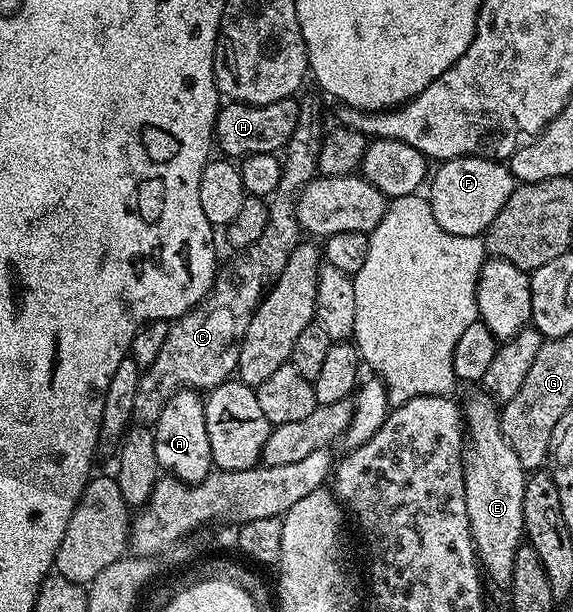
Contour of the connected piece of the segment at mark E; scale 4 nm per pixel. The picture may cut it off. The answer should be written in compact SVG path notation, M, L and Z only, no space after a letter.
M477 393L464 403L464 505L470 522L470 536L474 539L474 554L485 578L502 589L509 588L512 581L512 561L516 561L516 549L524 542L524 489L528 471L522 467L520 458L506 442L501 431L500 407L485 393Z

